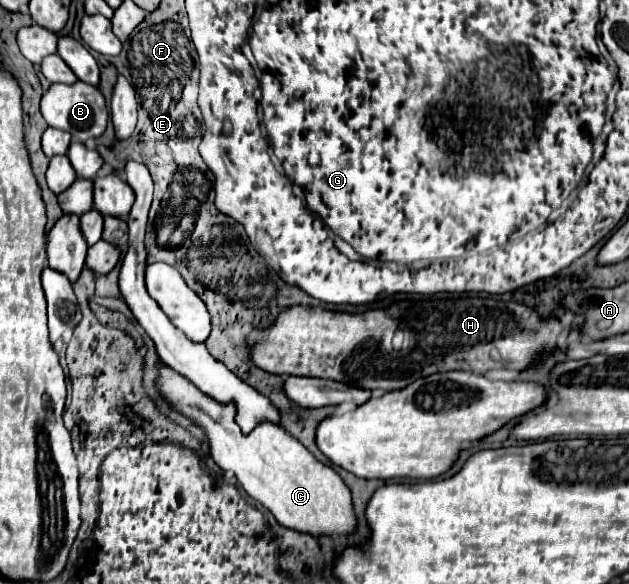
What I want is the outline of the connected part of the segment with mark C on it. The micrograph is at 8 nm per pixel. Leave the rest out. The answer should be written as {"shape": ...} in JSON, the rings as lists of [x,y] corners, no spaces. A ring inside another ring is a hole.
{"shape":[[[168,365],[160,367],[160,389],[174,409],[188,415],[206,431],[212,459],[224,471],[232,471],[244,491],[252,499],[260,501],[282,527],[312,537],[344,537],[356,531],[358,521],[352,507],[352,493],[346,483],[332,467],[320,463],[282,427],[264,423],[250,435],[244,435],[234,421],[236,409],[232,405],[220,405],[214,399],[208,399]]]}

